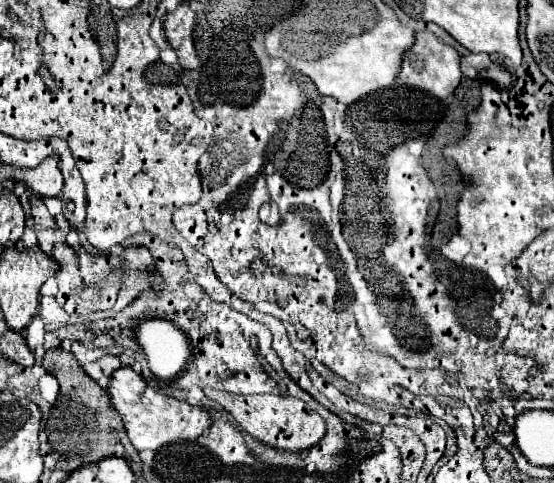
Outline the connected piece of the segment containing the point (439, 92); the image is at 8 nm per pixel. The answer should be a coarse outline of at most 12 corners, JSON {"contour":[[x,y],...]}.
{"contour":[[429,30],[403,54],[399,86],[445,100],[461,56]]}

